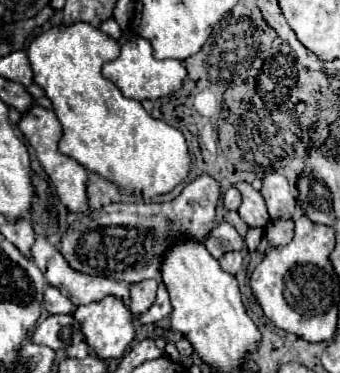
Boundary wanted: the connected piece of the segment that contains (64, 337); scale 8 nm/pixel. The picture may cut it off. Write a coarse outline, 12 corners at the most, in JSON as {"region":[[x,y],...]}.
{"region":[[49,316],[31,332],[31,342],[53,350],[73,338],[73,316]]}

